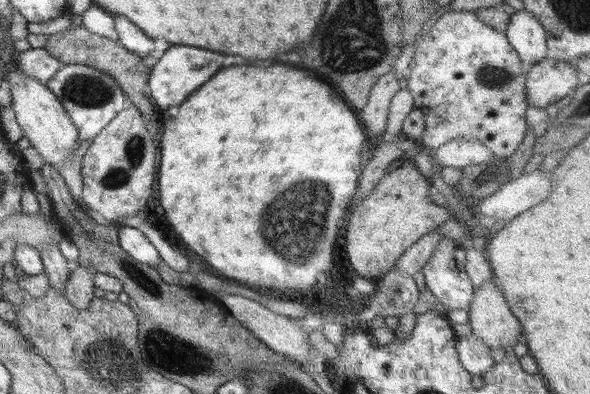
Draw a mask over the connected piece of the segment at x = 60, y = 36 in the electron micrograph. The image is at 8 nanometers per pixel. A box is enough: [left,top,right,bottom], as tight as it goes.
[43,23,157,118]

